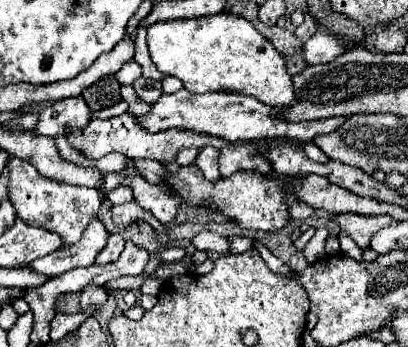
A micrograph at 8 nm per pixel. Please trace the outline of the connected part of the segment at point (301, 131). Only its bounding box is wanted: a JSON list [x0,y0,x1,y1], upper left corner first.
[138,90,346,142]

